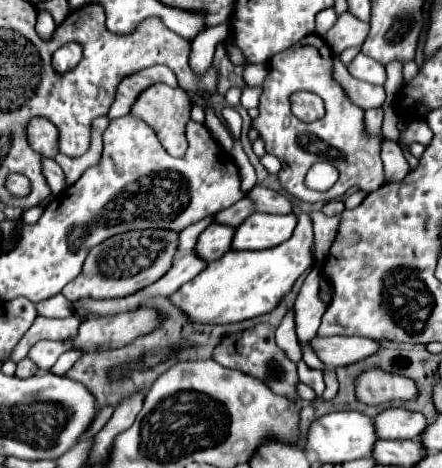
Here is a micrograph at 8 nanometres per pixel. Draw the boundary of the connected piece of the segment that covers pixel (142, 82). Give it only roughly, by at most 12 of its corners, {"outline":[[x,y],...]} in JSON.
{"outline":[[151,66],[123,78],[107,118],[129,114],[147,86],[177,86],[167,66]]}

